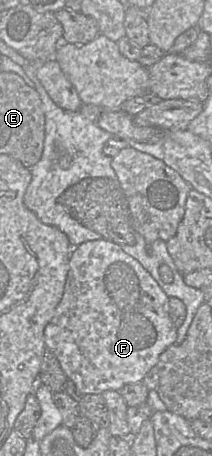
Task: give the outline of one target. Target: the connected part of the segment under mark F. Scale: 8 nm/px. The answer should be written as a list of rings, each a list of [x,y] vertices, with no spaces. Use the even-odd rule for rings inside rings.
[[[96,239],[73,247],[69,259],[69,271],[65,289],[60,303],[50,323],[44,329],[44,340],[47,349],[56,356],[66,377],[72,381],[79,395],[101,394],[105,391],[119,391],[128,384],[141,382],[146,374],[159,360],[159,356],[177,339],[176,328],[168,314],[169,297],[161,289],[150,273],[132,256],[123,251],[119,244],[106,239]]]

